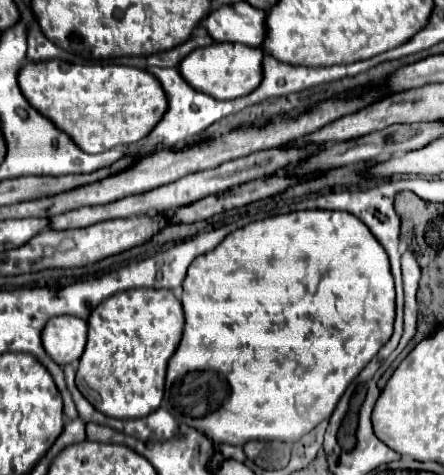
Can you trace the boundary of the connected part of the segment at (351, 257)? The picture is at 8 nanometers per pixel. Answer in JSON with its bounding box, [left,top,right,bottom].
[164,211,394,445]

